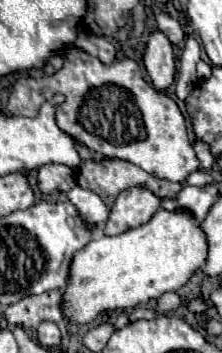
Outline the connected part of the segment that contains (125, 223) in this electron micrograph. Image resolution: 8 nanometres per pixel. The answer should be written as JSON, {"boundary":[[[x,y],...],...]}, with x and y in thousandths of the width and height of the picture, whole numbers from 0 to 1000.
{"boundary":[[[581,533],[527,555],[491,623],[464,640],[464,657],[482,669],[527,669],[590,646],[644,640],[716,589],[725,567],[689,555],[671,533]]]}

